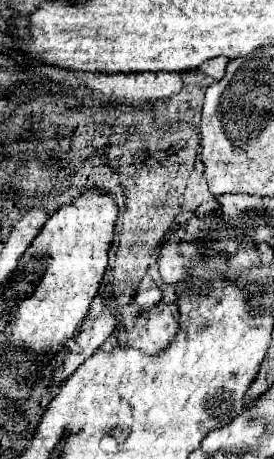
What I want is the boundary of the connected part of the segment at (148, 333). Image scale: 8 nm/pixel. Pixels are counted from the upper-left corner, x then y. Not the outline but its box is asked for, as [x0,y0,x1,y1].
[120,308,180,356]

